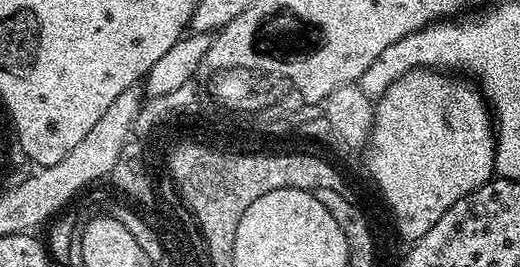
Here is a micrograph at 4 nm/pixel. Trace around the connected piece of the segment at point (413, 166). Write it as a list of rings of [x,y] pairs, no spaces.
[[[431,68],[411,70],[409,74],[402,75],[398,81],[392,82],[388,91],[380,95],[374,106],[370,145],[366,150],[366,153],[368,153],[368,170],[372,173],[372,178],[376,181],[376,186],[380,189],[380,194],[384,197],[385,204],[392,209],[392,214],[396,217],[397,232],[405,238],[405,243],[408,244],[416,242],[422,236],[426,236],[426,232],[430,232],[430,228],[434,228],[434,224],[438,224],[438,220],[442,220],[445,212],[454,204],[458,204],[458,200],[462,200],[462,196],[470,196],[470,192],[482,188],[487,182],[492,181],[494,177],[496,169],[496,135],[494,133],[492,111],[489,110],[488,103],[484,100],[484,95],[471,81],[468,81],[469,83],[460,82],[456,78],[459,77],[449,76],[447,73]]]

